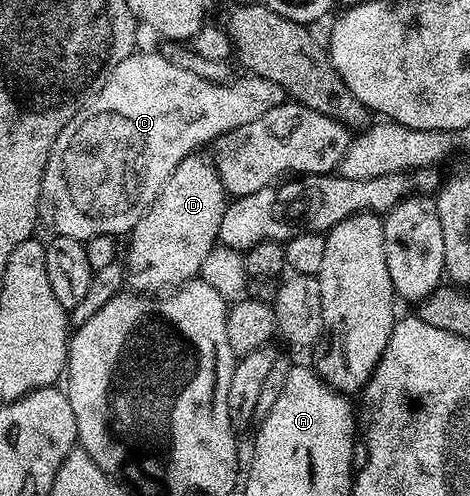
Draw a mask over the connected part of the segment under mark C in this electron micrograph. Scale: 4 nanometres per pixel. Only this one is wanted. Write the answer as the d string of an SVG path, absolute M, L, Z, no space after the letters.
M135 51L131 53L128 59L124 59L124 63L120 63L110 72L110 76L106 78L102 90L90 98L79 113L60 131L60 135L48 155L48 163L44 167L44 179L42 180L42 190L40 191L40 207L38 208L41 224L43 226L47 225L51 229L49 231L51 234L60 237L71 237L83 243L96 235L118 237L119 235L129 234L135 223L150 210L152 203L160 195L168 175L172 175L172 171L176 171L176 167L182 160L191 156L197 150L194 148L201 141L213 142L230 129L244 127L244 123L252 123L256 119L268 115L268 111L272 111L272 107L280 107L287 100L286 92L276 83L272 83L272 79L253 75L242 76L246 77L235 76L229 83L212 83L208 79L202 79L200 75L192 75L192 71L184 71L184 67L176 67L176 63L172 63L167 57L163 57L161 52L141 53L141 51Z

